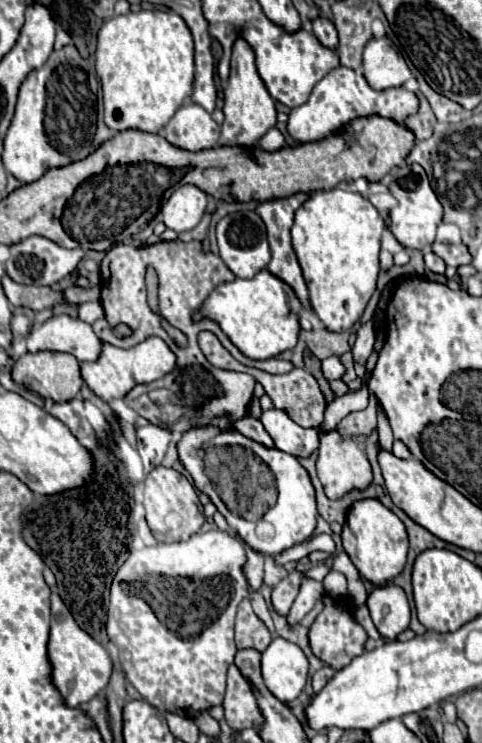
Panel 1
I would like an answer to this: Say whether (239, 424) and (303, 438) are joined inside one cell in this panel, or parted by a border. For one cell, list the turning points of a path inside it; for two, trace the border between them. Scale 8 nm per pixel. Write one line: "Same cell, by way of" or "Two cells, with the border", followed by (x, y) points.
Two cells, with the border (259, 419), (262, 422), (264, 429), (266, 429), (266, 431), (268, 432), (268, 435), (270, 435), (270, 437), (273, 439), (275, 446)

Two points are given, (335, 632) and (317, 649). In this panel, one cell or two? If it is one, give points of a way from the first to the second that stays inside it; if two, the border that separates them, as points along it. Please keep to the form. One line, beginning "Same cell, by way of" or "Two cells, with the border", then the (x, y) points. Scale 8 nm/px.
Same cell, by way of (321, 635)

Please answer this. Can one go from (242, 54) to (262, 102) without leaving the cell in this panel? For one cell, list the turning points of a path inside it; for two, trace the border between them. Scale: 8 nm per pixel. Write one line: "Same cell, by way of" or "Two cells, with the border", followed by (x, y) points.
Same cell, by way of (244, 74), (255, 84), (262, 98)

